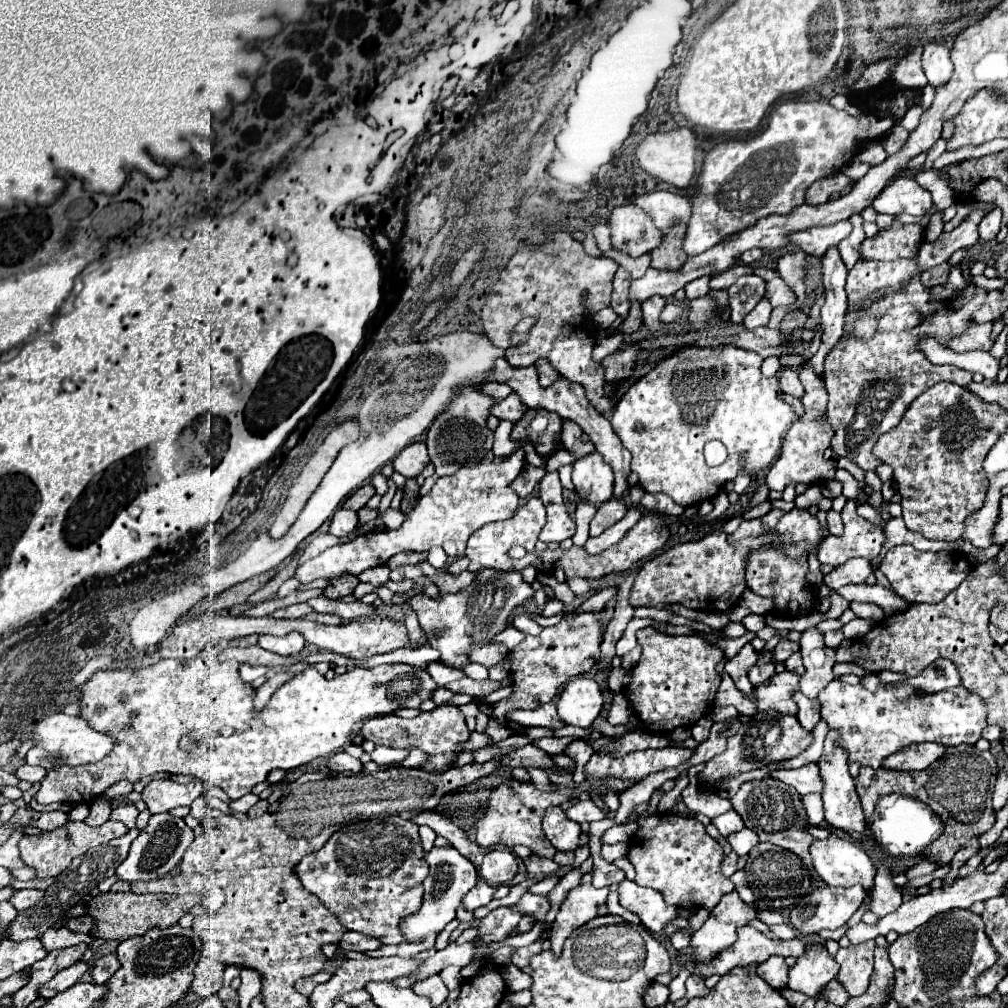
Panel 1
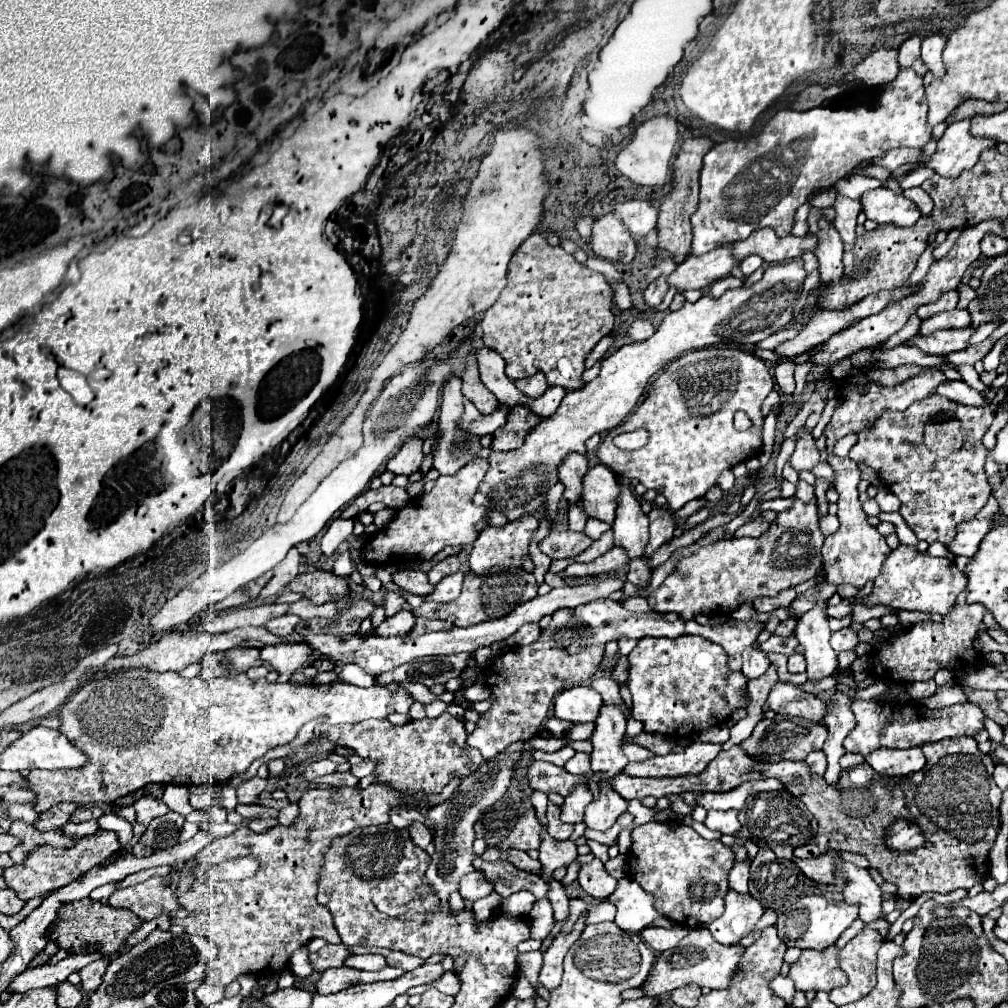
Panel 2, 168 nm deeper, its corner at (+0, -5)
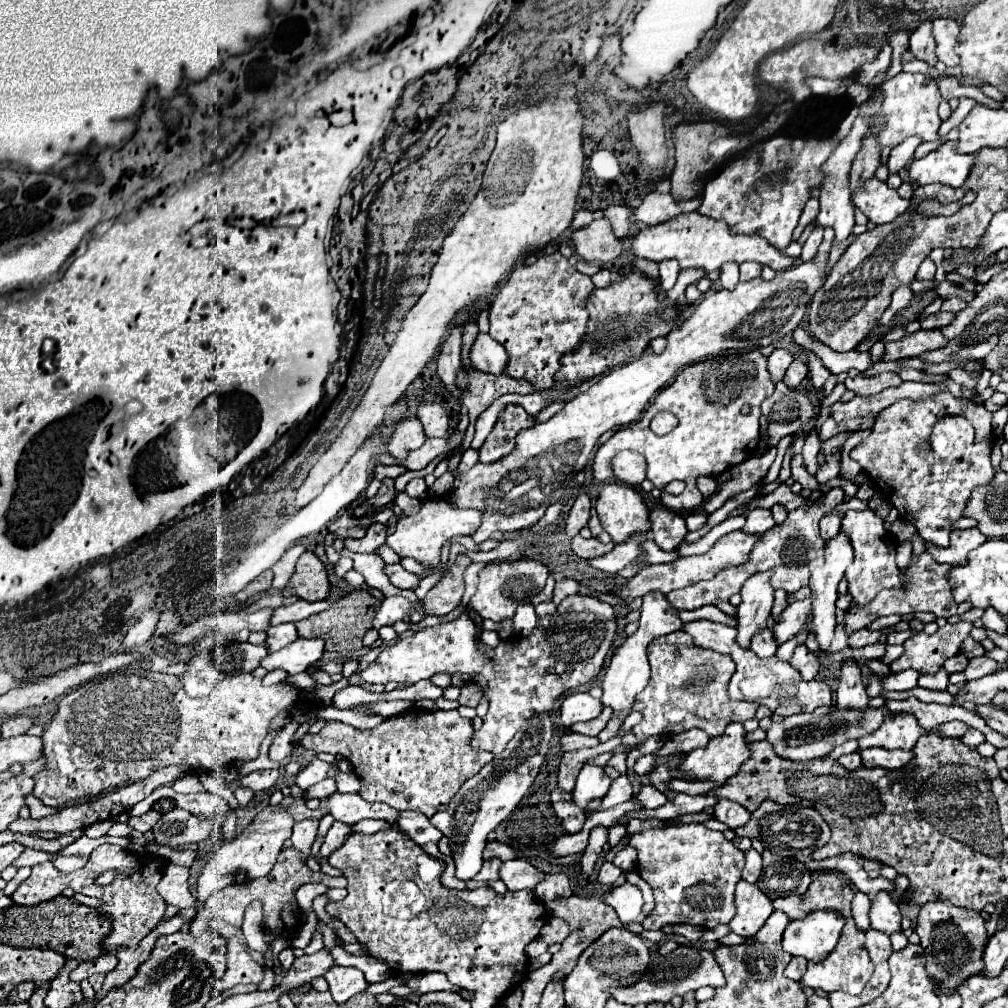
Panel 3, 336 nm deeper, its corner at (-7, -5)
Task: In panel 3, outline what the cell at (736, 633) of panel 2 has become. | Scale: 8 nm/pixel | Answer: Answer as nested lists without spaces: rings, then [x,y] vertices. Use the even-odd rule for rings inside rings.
[[[767,572],[751,576],[741,588],[741,604],[737,612],[737,644],[741,648],[749,648],[751,638],[755,632],[763,630],[767,626],[767,618],[771,616],[773,606],[773,588],[769,584]]]

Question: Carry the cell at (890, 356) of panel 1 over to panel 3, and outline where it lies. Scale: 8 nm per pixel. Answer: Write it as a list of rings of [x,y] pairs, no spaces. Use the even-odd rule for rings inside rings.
[[[847,510],[843,516],[841,532],[849,536],[851,546],[855,550],[855,560],[853,568],[847,568],[845,578],[849,582],[849,594],[853,600],[863,606],[875,598],[875,594],[883,588],[897,588],[901,584],[899,578],[899,568],[895,564],[895,548],[897,542],[889,538],[889,532],[885,530],[885,520],[877,516],[873,510]]]

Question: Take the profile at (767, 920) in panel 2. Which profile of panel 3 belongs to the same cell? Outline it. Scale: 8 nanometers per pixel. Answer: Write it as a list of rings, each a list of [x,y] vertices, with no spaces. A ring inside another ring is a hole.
[[[855,892],[855,898],[853,898],[853,920],[855,920],[857,928],[863,930],[863,932],[867,928],[871,928],[869,926],[869,906],[871,906],[869,898],[865,894],[861,894],[861,892]]]

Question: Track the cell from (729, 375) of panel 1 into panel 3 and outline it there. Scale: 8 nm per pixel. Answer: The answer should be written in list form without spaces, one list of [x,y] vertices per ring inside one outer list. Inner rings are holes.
[[[747,350],[747,352],[733,352],[733,354],[723,354],[723,356],[715,356],[691,366],[685,366],[677,378],[673,380],[673,384],[669,384],[667,388],[663,388],[657,398],[653,400],[653,404],[643,412],[643,418],[627,428],[619,428],[595,454],[593,460],[593,476],[599,482],[611,482],[615,480],[613,468],[611,468],[611,460],[617,452],[621,450],[635,450],[641,452],[647,460],[647,480],[651,480],[655,484],[655,488],[661,490],[661,502],[675,512],[687,512],[687,510],[695,510],[703,504],[703,494],[697,488],[697,478],[699,476],[719,476],[725,470],[729,470],[735,464],[745,462],[747,458],[753,456],[757,444],[759,444],[759,418],[761,418],[761,402],[771,396],[775,390],[775,384],[771,380],[771,374],[767,370],[767,358],[759,352],[759,350]],[[743,406],[749,406],[749,414],[743,414]],[[661,410],[669,410],[679,418],[679,426],[665,434],[665,436],[657,436],[649,430],[649,422],[651,418],[661,412]],[[673,480],[683,480],[685,482],[685,490],[681,494],[669,494],[663,492],[665,486]]]

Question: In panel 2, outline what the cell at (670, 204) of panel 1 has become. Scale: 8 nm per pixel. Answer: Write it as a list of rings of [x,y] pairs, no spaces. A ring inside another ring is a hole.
[[[630,200],[616,204],[614,214],[624,220],[624,226],[628,228],[628,232],[632,232],[634,238],[642,238],[652,232],[658,220],[658,208],[654,208],[646,200]]]

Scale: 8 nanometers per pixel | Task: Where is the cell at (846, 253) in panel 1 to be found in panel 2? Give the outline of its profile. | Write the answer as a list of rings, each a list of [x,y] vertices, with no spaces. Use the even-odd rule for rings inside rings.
[[[838,194],[836,202],[834,202],[834,210],[836,210],[834,226],[840,232],[842,242],[846,246],[850,246],[856,240],[856,216],[860,214],[862,206],[858,200],[850,200],[850,198]]]

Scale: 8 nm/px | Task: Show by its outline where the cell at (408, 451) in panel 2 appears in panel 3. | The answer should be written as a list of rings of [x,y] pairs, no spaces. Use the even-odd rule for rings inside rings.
[[[415,416],[413,418],[403,418],[395,426],[395,432],[391,436],[391,442],[389,442],[387,450],[393,458],[405,460],[409,456],[409,452],[423,446],[425,440],[427,440],[427,436],[423,432],[423,424],[417,418]]]

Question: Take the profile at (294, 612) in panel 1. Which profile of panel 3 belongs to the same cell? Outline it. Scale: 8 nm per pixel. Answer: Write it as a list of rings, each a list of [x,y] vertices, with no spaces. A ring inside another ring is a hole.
[[[287,622],[287,624],[279,624],[279,626],[271,626],[267,630],[267,648],[269,652],[275,652],[287,644],[291,644],[293,640],[297,640],[299,634],[297,634],[297,628],[295,624]]]

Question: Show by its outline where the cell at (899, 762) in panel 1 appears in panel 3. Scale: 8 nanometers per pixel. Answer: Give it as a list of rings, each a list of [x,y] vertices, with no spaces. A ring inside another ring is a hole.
[[[867,748],[861,752],[865,768],[885,768],[885,770],[901,770],[905,768],[915,754],[903,750],[887,750],[887,748]]]

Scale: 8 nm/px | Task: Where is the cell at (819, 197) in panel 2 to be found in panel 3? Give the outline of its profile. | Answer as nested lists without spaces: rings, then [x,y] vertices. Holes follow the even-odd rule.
[[[818,197],[810,198],[799,218],[799,222],[793,231],[792,241],[796,241],[801,236],[803,230],[807,225],[813,222],[819,213],[819,199]]]

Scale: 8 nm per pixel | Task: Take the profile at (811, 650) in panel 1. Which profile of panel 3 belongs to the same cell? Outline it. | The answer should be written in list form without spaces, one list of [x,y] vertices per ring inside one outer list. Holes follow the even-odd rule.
[[[839,534],[835,538],[831,538],[825,548],[817,550],[813,556],[813,560],[809,560],[809,568],[811,568],[811,580],[809,580],[809,588],[811,588],[811,598],[813,598],[813,634],[819,642],[821,650],[827,650],[833,642],[835,636],[835,600],[837,600],[837,584],[841,582],[847,566],[853,560],[853,548],[851,544],[847,544],[847,536]]]

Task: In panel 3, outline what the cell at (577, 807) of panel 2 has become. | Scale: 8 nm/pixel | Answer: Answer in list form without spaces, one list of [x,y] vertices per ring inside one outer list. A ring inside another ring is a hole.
[[[585,764],[577,776],[577,784],[573,790],[573,804],[581,810],[587,810],[593,800],[601,800],[611,786],[611,778],[603,772],[603,768]]]

